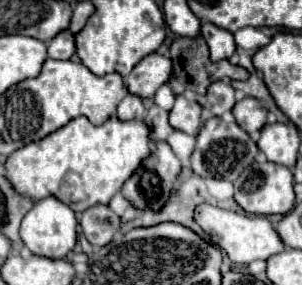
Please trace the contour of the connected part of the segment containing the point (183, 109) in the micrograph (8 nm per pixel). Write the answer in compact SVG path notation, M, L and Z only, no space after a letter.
M177 95L175 105L169 111L169 125L177 131L197 135L201 125L201 105L187 95Z

